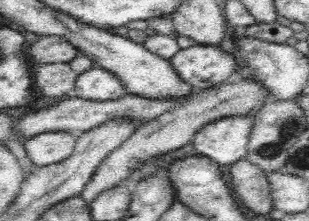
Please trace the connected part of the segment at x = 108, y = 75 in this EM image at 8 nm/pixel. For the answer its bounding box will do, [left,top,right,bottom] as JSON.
[73,66,127,101]

